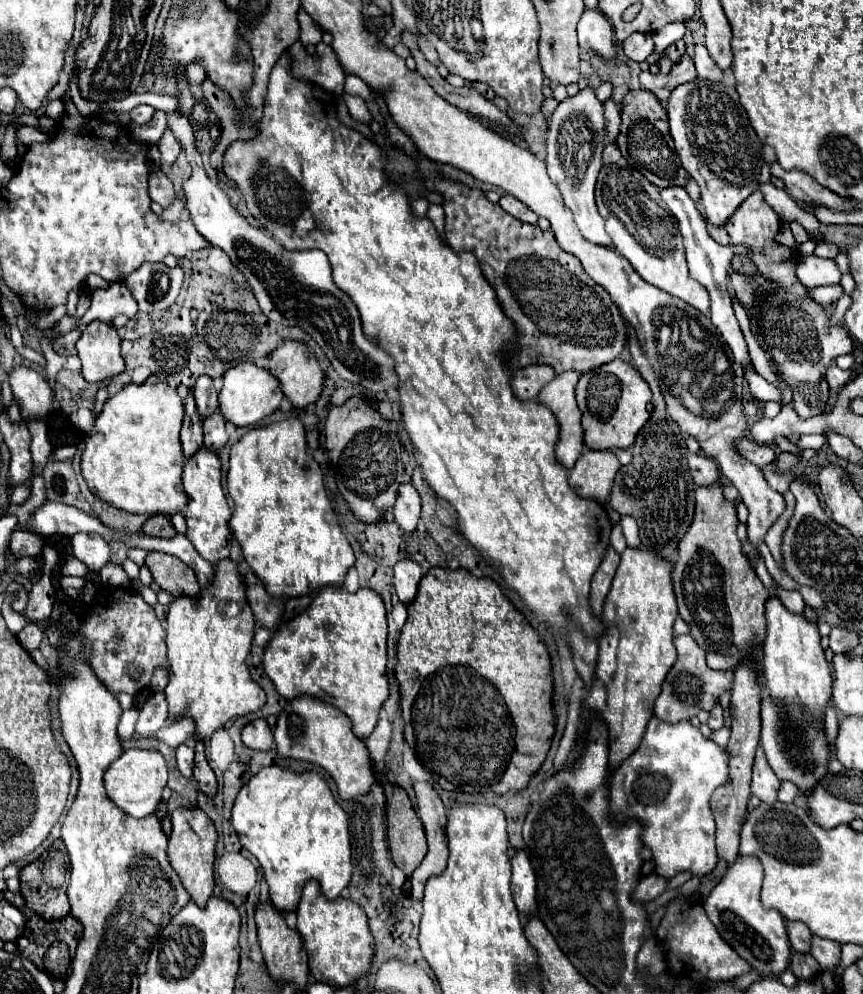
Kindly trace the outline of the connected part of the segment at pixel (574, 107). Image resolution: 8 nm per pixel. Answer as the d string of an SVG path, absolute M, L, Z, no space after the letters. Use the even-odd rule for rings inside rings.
M587 86L579 90L575 96L567 96L549 118L547 126L547 172L551 180L559 186L565 204L571 208L575 222L581 234L595 244L613 246L611 238L605 232L603 216L595 206L595 184L597 174L603 166L603 148L605 148L605 118L603 118L603 102L597 98L595 88Z

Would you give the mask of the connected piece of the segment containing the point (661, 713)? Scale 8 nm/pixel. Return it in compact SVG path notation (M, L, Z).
M691 634L677 636L675 638L677 648L677 662L669 670L661 694L655 700L655 716L663 722L677 724L681 720L691 720L701 710L713 710L719 704L719 698L731 690L733 686L733 672L731 670L711 670L705 662L705 652L701 646L697 646L695 638Z

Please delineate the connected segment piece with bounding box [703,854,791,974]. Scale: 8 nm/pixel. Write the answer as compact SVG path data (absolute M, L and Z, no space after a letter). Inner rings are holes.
M743 856L729 866L719 884L705 898L705 912L715 924L719 934L745 958L757 972L781 974L789 966L791 944L785 930L785 918L777 910L763 910L761 906L761 884L763 866L757 856Z

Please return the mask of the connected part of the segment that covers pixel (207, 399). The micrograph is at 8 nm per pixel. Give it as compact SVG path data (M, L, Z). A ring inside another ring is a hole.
M199 376L197 378L197 384L193 388L193 394L195 394L195 402L197 402L197 410L199 414L205 418L209 416L211 412L217 410L217 390L213 388L213 380L209 376Z

